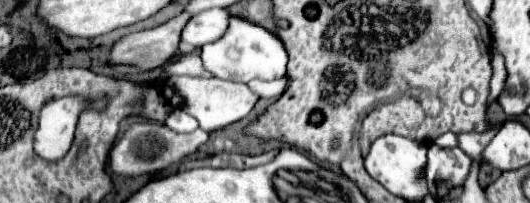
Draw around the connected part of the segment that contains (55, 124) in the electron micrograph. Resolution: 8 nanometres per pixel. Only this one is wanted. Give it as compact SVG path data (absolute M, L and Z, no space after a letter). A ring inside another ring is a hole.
M78 96L50 100L40 112L40 126L36 130L34 142L36 154L44 160L60 160L70 150L78 114L86 108L101 110L99 108L106 105L101 100L88 103Z

